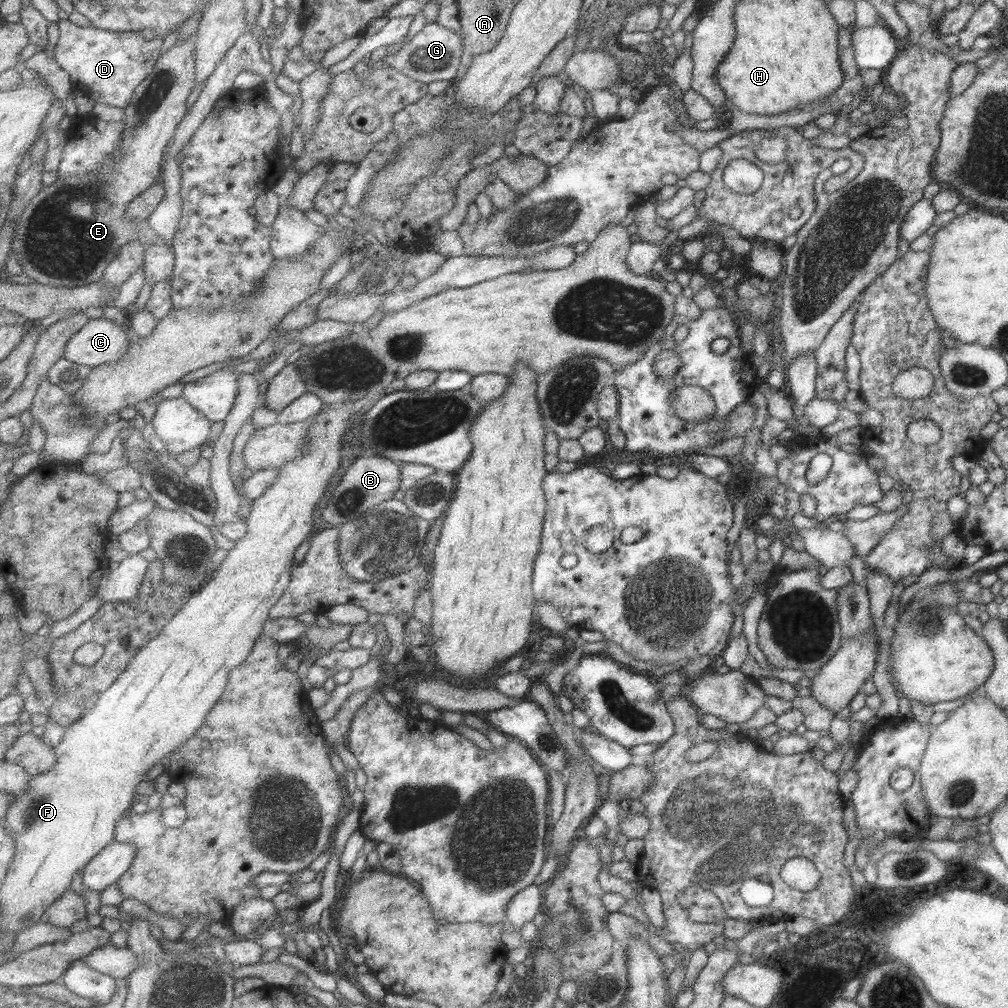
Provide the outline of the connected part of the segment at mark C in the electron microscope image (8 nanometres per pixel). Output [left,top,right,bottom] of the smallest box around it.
[65,316,131,366]

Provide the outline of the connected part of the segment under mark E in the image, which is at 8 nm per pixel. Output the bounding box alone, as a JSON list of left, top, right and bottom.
[12,34,198,287]

